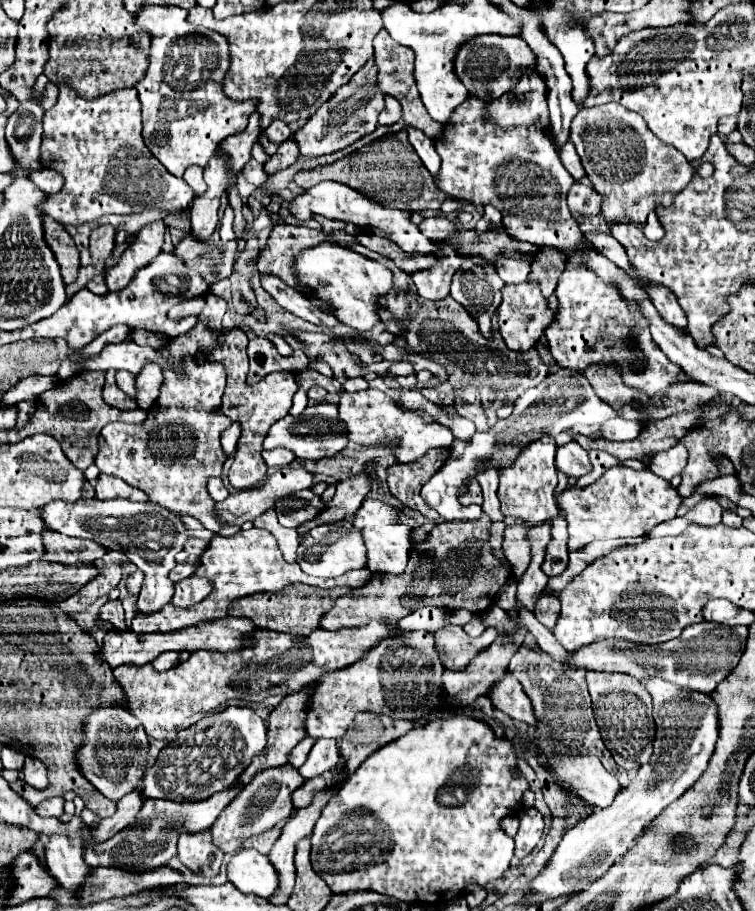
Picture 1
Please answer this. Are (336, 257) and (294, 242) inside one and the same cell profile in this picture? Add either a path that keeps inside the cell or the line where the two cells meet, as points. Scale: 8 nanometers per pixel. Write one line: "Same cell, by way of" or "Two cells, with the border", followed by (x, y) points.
Two cells, with the border (300, 289), (297, 277), (293, 275), (292, 271), (294, 258), (298, 255), (298, 252), (305, 251), (306, 248), (311, 248), (316, 244), (327, 241)

